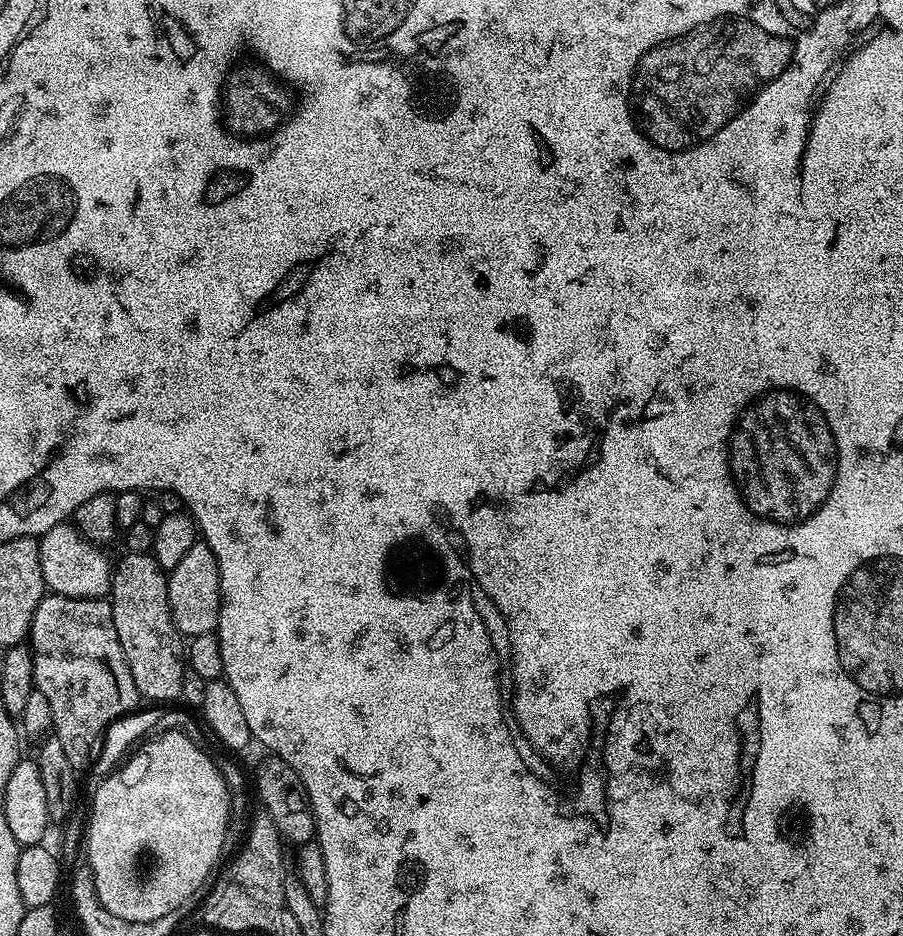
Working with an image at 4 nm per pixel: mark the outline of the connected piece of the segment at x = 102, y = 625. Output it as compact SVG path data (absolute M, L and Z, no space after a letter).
M45 594L34 610L34 618L30 629L30 647L32 649L32 665L34 666L34 688L41 691L43 697L50 704L51 731L58 738L58 742L62 742L62 747L66 750L66 758L70 758L70 766L74 766L78 770L84 770L87 764L89 767L100 755L100 747L104 745L104 736L108 732L108 727L115 720L119 720L120 717L127 716L139 705L136 703L141 703L142 700L140 692L134 686L134 678L130 678L130 666L126 666L126 654L122 654L122 642L118 642L118 630L114 630L114 614L112 613L111 603L107 599L94 596L70 598L69 596Z

